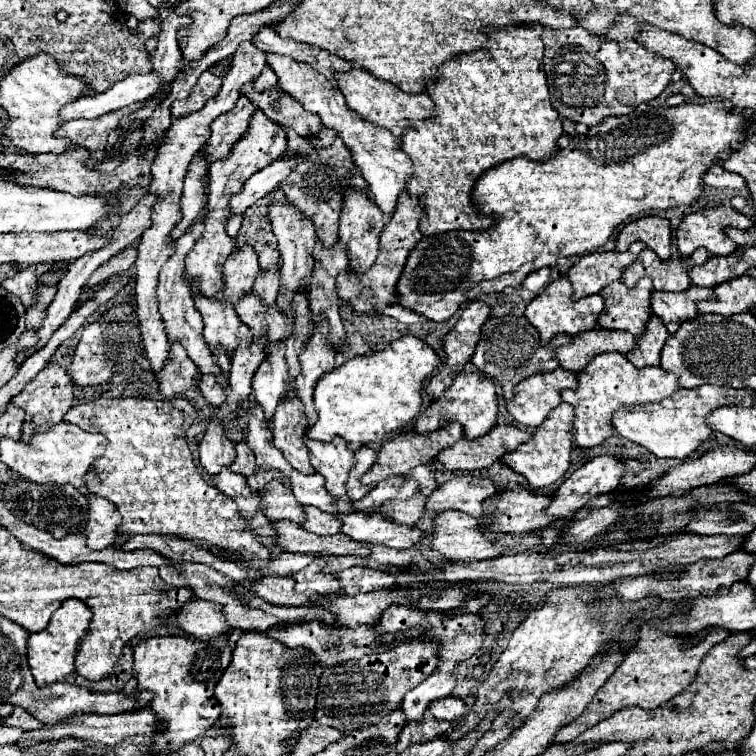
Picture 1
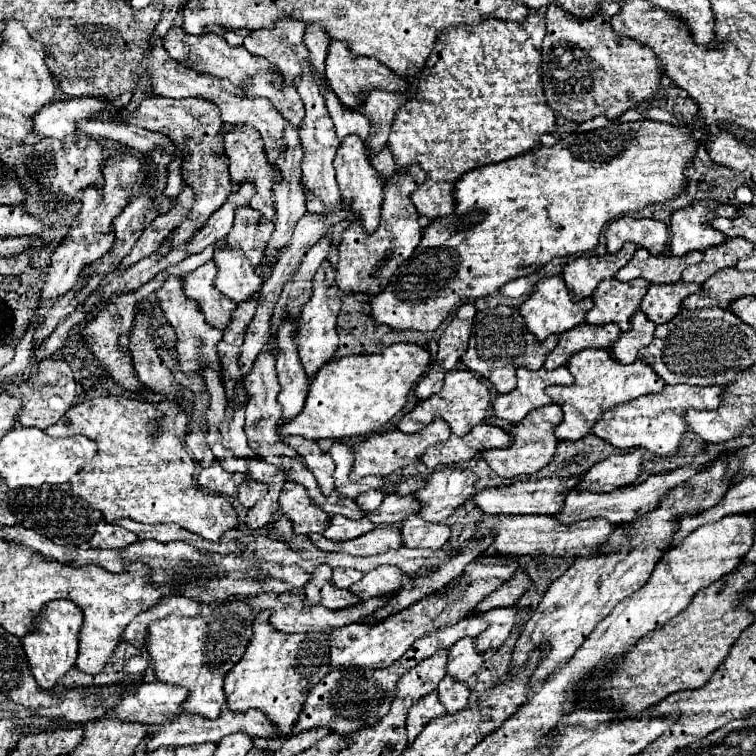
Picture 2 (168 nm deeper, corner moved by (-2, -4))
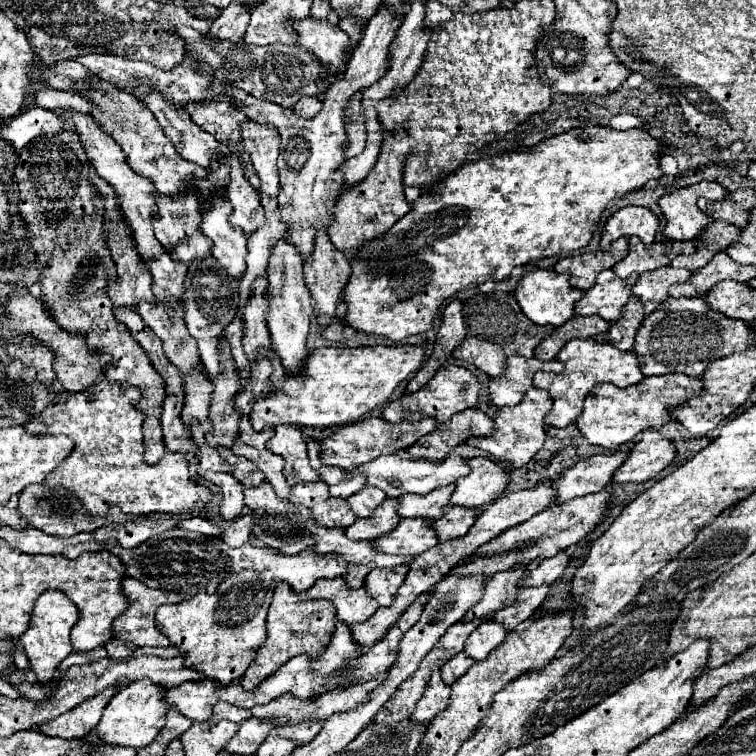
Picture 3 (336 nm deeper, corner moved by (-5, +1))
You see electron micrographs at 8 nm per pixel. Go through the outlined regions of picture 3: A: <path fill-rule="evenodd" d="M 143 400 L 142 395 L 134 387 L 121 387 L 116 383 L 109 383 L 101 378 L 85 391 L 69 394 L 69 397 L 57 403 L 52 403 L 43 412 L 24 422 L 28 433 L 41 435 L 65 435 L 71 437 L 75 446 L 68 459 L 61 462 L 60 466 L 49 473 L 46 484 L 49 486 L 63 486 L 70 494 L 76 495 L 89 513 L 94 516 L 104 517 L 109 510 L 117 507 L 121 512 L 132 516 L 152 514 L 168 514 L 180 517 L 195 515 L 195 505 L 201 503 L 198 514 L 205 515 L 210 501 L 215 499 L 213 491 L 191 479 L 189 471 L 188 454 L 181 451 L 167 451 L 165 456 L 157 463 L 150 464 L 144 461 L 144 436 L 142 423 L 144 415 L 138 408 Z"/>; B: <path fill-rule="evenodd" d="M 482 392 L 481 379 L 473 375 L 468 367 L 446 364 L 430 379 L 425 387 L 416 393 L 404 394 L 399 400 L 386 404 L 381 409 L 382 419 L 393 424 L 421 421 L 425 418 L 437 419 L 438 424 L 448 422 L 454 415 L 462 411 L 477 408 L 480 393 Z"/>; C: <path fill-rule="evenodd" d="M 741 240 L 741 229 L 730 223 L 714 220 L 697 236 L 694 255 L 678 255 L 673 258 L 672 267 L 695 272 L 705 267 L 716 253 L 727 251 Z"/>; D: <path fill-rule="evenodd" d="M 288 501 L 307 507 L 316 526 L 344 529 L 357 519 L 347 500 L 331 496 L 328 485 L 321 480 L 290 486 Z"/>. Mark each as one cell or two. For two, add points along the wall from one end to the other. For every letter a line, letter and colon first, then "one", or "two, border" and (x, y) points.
A: one
B: one
C: one
D: one

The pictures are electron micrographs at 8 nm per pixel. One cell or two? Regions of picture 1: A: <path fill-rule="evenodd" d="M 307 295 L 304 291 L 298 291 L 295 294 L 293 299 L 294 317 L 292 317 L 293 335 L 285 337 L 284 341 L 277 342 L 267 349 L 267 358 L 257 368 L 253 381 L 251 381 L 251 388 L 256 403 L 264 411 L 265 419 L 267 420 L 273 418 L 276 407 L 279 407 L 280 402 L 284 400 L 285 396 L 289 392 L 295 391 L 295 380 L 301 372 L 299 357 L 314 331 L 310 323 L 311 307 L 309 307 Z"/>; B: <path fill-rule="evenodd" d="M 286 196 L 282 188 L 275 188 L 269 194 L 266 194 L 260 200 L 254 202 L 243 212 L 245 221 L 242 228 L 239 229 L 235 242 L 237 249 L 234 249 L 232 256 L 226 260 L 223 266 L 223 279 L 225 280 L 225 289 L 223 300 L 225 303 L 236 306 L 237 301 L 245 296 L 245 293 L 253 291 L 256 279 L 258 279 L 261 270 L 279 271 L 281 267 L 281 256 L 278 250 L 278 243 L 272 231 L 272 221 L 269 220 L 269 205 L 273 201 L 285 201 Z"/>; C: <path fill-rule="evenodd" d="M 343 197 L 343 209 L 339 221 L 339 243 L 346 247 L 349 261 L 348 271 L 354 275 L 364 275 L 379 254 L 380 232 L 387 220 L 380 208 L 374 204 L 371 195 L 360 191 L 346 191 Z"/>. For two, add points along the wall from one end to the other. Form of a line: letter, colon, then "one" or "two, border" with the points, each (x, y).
A: one
B: two, border (237, 249), (244, 244), (249, 245), (255, 251), (257, 263), (261, 269)
C: one

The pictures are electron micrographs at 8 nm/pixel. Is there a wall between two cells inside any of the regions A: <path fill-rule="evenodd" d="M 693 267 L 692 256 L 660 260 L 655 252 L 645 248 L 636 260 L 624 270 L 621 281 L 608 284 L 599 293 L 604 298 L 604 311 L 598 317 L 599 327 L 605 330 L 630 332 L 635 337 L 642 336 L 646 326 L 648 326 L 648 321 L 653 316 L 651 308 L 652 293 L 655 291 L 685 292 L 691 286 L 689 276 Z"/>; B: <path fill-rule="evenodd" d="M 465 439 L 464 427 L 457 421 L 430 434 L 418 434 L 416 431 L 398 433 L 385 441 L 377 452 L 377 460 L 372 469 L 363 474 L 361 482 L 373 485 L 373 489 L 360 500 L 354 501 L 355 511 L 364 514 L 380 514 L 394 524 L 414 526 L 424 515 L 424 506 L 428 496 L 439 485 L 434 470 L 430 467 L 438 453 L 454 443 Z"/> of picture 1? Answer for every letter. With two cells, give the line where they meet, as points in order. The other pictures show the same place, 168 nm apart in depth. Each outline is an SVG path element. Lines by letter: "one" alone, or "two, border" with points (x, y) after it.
A: two, border (620, 281), (630, 287), (642, 277), (647, 276), (652, 282), (654, 291)
B: two, border (429, 465), (418, 465), (407, 476), (388, 475), (374, 486)

